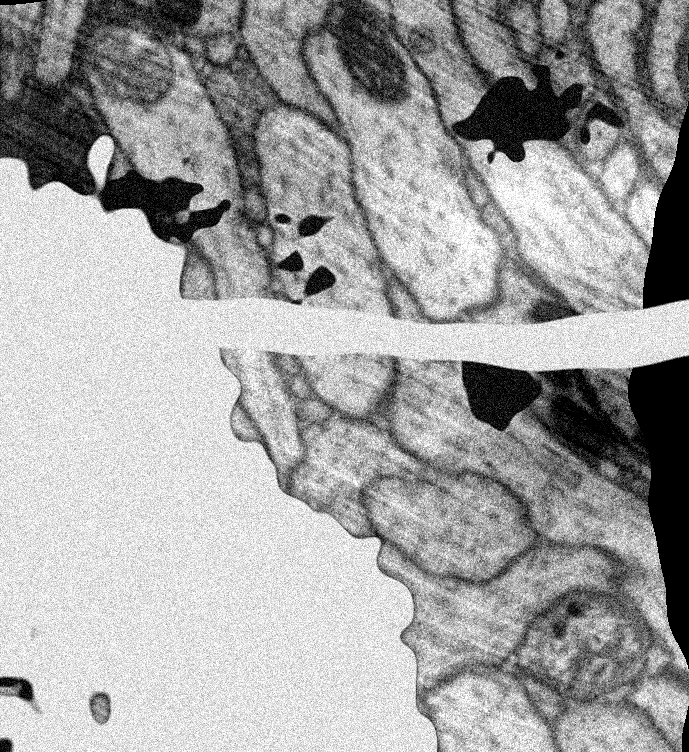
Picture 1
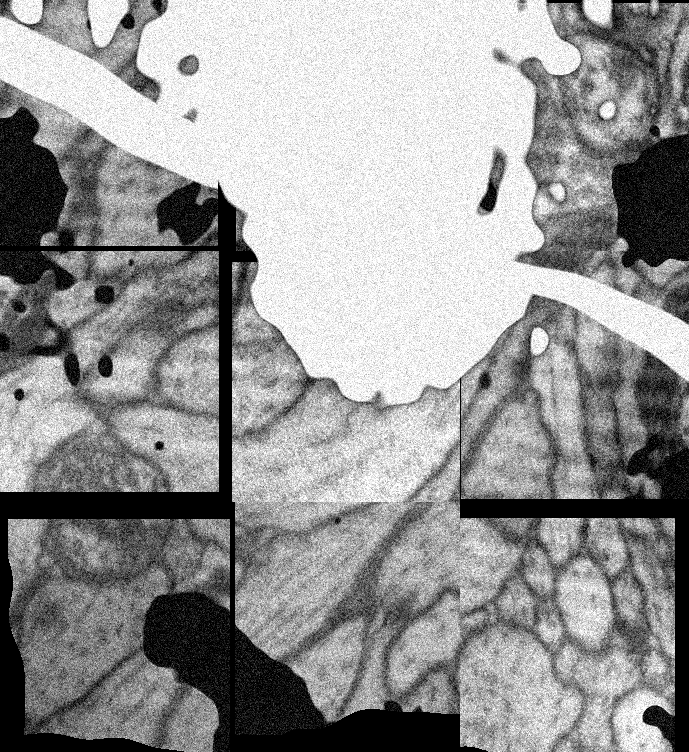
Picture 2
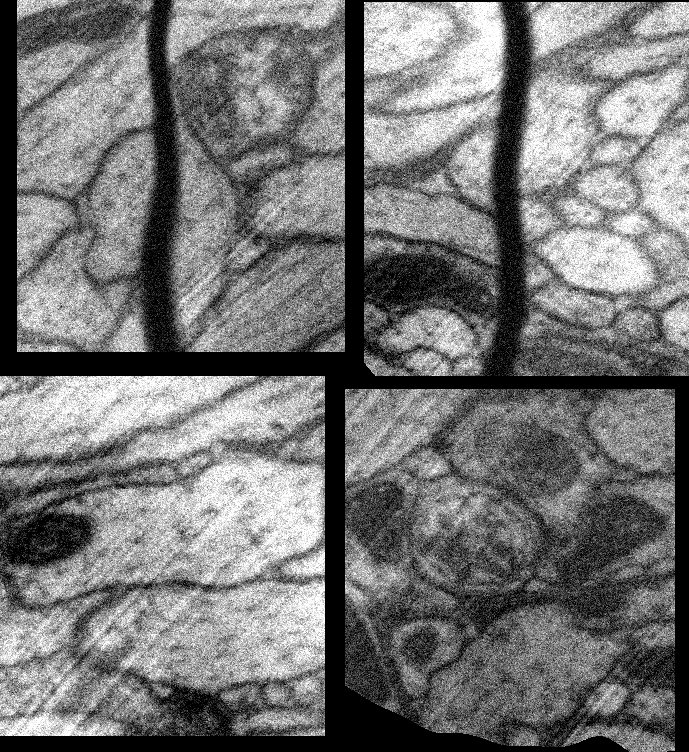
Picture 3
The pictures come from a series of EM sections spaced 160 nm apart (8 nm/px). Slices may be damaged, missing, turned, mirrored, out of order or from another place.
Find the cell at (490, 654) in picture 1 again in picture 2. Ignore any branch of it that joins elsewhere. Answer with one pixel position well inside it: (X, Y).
(360, 443)

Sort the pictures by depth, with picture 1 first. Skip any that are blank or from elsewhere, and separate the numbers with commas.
1, 3, 2

